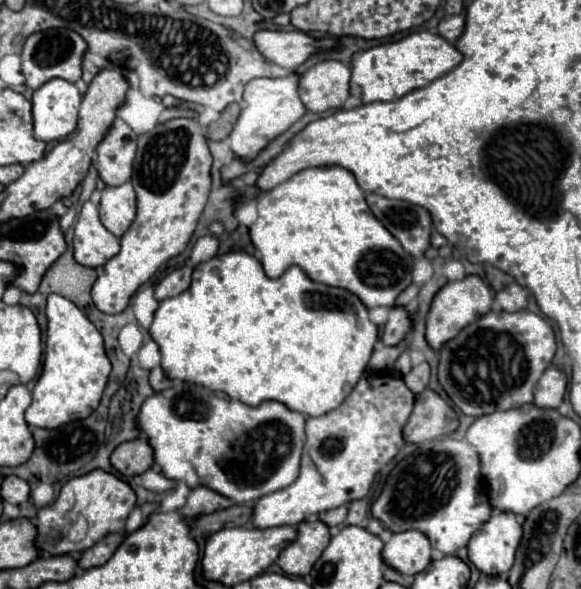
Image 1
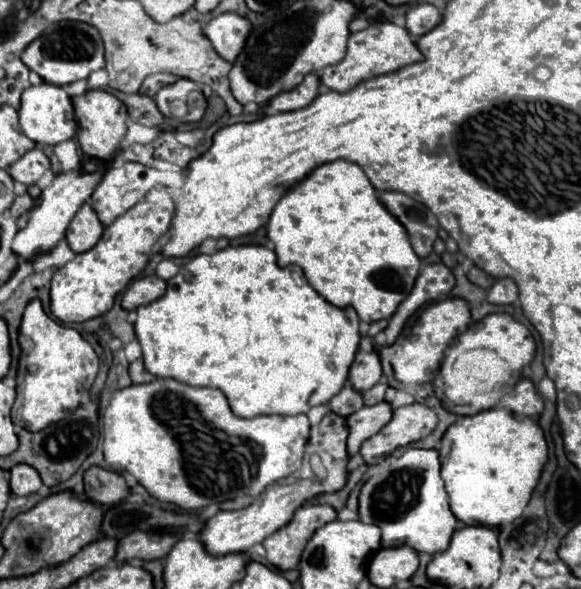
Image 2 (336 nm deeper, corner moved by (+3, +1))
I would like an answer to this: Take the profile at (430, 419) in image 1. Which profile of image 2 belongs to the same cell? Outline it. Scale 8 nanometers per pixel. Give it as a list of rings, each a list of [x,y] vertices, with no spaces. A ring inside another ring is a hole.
[[[421,403],[393,409],[391,421],[361,445],[361,457],[367,465],[373,465],[377,463],[375,459],[393,453],[397,447],[407,447],[409,443],[427,437],[435,425],[437,415]]]

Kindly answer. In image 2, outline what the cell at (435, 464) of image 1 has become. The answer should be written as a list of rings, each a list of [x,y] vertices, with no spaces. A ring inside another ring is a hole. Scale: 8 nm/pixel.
[[[407,447],[385,457],[359,493],[359,519],[381,527],[381,547],[409,545],[417,553],[439,553],[449,547],[457,519],[449,513],[449,497],[439,473],[435,449]]]

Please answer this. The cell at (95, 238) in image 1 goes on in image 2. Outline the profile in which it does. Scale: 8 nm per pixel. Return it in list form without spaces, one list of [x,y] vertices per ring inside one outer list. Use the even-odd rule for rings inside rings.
[[[85,203],[73,217],[69,229],[67,229],[67,243],[75,253],[83,253],[85,249],[91,249],[97,243],[97,237],[101,237],[103,225],[97,219],[97,213],[89,203]]]

